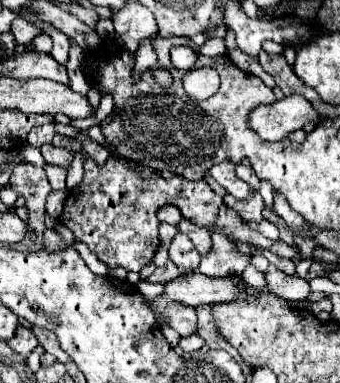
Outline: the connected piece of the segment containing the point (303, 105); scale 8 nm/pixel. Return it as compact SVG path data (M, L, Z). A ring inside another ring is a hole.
M288 96L276 100L274 104L254 108L248 116L248 126L262 140L278 142L286 138L290 132L302 128L308 120L320 122L322 118L302 96Z

